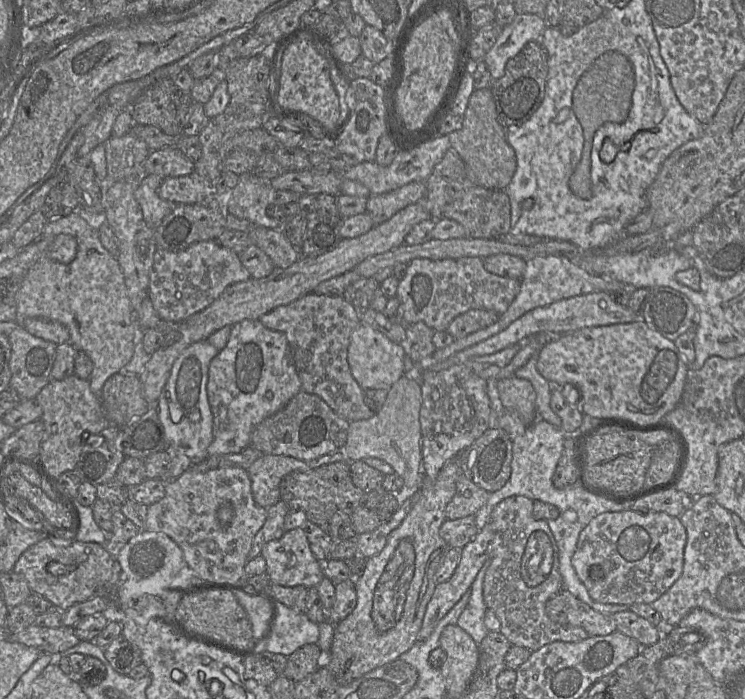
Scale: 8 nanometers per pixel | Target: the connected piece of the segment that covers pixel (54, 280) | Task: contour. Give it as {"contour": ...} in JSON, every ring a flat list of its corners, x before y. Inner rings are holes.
{"contour":[[74,211,67,216,48,220,40,239,54,240,59,234,68,234,76,238,76,256,68,264,54,261,46,255,37,259,27,272,16,294,17,321,25,318,39,318,64,325,70,334,68,343,91,359,93,370,89,378,89,385,94,394,100,395,107,379,116,373,123,372,123,368,133,356,136,334,134,314,117,257,110,254,101,244,97,221,87,221]]}

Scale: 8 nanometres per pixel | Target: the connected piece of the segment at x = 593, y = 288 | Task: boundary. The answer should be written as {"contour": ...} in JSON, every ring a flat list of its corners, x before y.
{"contour":[[556,255,537,256,527,260,525,272,520,281,521,287,519,293,507,311,495,323,470,333,463,338,455,339,455,341,444,348,436,349,431,357,431,362,442,362,456,352,488,339,507,328,513,321,534,308,546,306,561,299,592,292,628,291,628,293,632,294,636,289,636,287,611,278,593,275,567,257]]}

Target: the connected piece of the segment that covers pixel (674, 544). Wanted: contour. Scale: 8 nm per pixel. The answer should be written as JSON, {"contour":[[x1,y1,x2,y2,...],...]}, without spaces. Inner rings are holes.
{"contour":[[605,512,582,530,572,565,591,598,605,604,652,604,680,577,687,541,679,517,665,512]]}

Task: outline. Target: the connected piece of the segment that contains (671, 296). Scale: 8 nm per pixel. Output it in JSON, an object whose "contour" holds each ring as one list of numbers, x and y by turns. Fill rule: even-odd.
{"contour":[[664,286,648,289,640,316,650,328,672,341,694,328,697,310,685,295]]}

